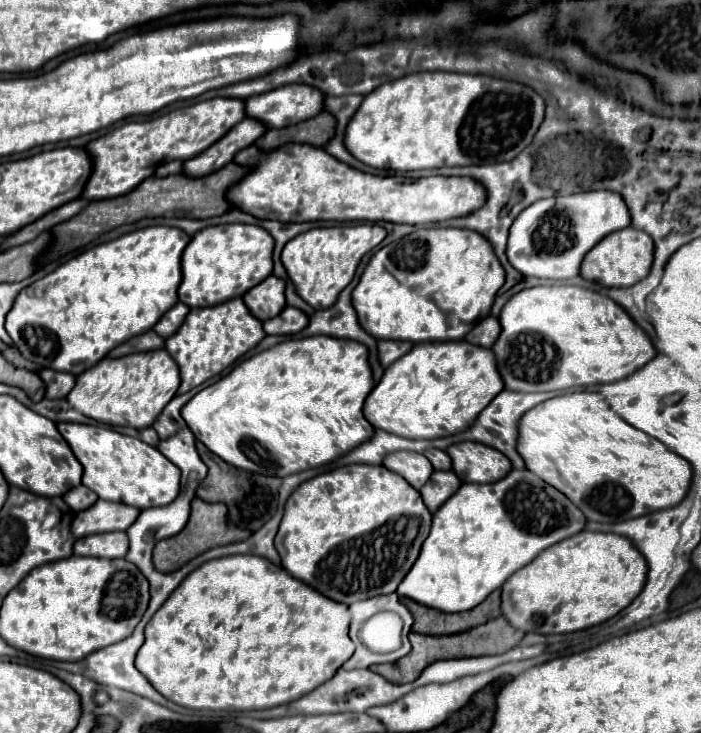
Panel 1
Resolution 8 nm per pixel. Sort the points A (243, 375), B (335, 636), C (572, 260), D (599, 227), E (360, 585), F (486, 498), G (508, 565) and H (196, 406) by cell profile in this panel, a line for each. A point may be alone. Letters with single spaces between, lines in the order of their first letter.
A H
B
C D
E
F G

